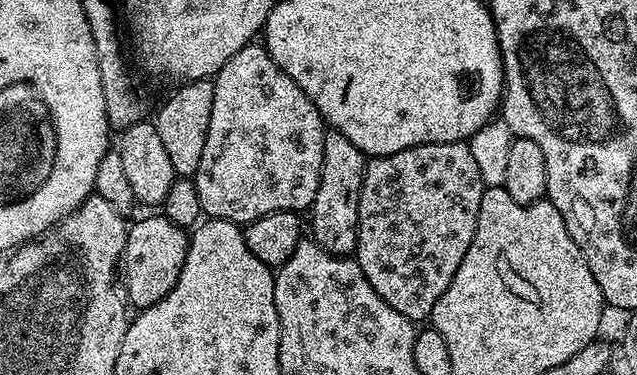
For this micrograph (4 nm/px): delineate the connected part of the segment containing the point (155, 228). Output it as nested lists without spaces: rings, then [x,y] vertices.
[[[150,212],[139,222],[131,221],[126,231],[126,247],[122,253],[126,297],[135,311],[147,310],[152,304],[164,300],[176,280],[180,280],[180,268],[188,256],[190,239],[183,227],[172,224],[161,212]]]

